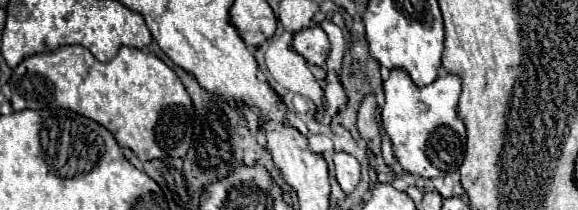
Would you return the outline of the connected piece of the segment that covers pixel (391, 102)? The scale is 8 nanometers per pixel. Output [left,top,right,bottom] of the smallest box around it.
[382,68,466,178]

